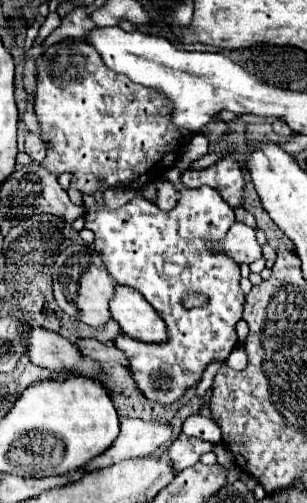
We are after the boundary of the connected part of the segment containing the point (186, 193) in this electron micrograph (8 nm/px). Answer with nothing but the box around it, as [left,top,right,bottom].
[84,166,244,404]

